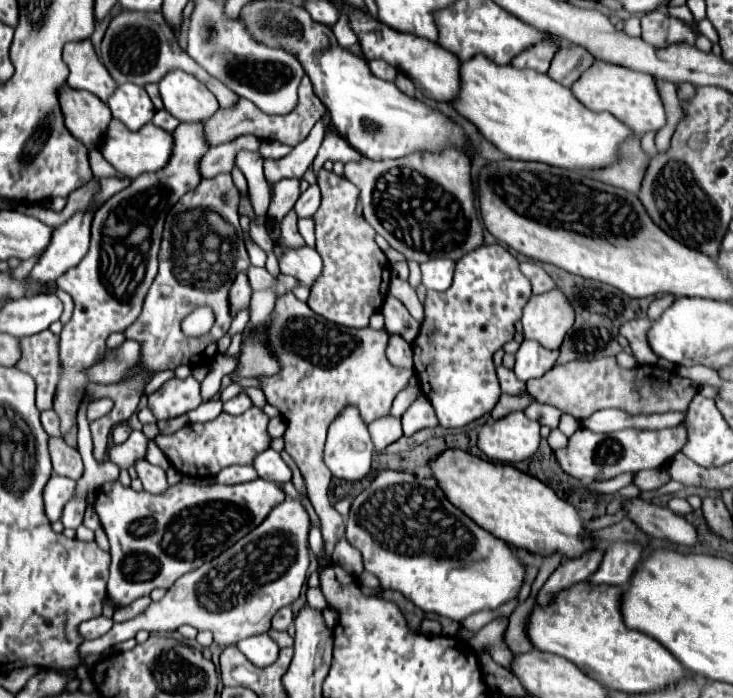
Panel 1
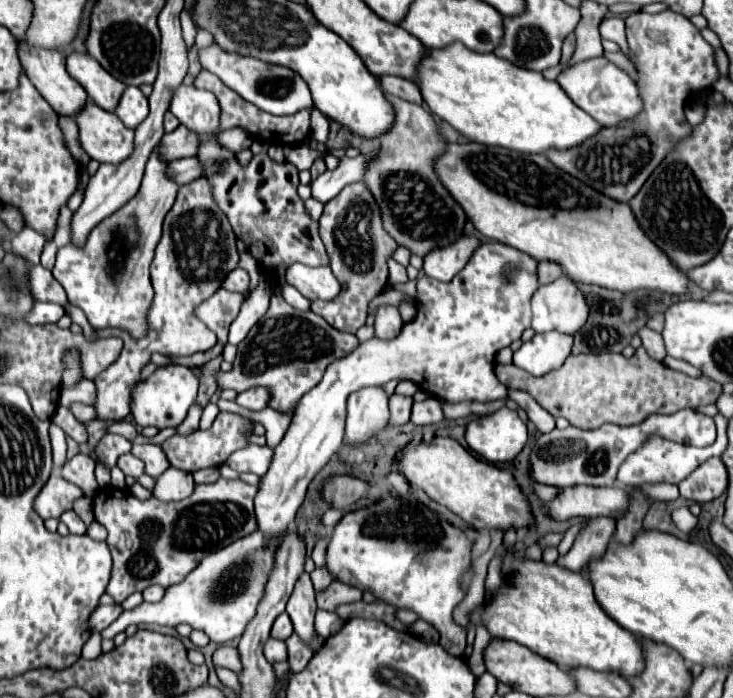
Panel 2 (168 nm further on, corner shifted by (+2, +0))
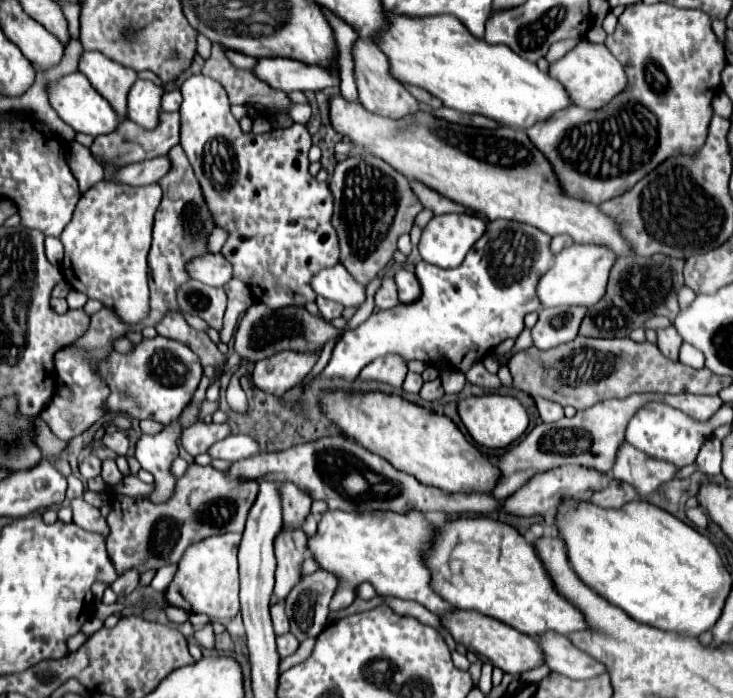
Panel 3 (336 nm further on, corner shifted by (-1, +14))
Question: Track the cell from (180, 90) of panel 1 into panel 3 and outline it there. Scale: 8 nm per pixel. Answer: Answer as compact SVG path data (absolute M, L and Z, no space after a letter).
M198 74L184 80L180 92L184 96L180 106L180 146L196 170L204 198L208 198L208 208L216 214L216 226L230 232L222 254L232 262L234 278L250 286L254 300L266 302L272 308L304 306L308 300L316 300L310 278L316 270L338 262L338 238L330 224L332 194L328 184L316 182L308 172L308 150L312 140L306 126L292 124L290 128L266 134L244 134L230 112L230 102L220 82Z

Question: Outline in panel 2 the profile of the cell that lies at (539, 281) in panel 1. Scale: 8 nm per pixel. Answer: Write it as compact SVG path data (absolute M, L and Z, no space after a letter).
M547 260L539 262L539 282L541 282L541 284L553 282L553 280L557 280L561 274L563 274L561 264L551 264L551 262L547 262Z

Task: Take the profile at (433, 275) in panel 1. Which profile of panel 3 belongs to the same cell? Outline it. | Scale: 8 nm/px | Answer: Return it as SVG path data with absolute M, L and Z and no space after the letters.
M444 214L444 216L434 216L426 228L422 230L422 238L420 238L420 256L430 262L436 264L440 268L454 268L460 266L470 250L470 246L480 240L480 236L486 230L486 222L480 216L472 216L472 214Z

